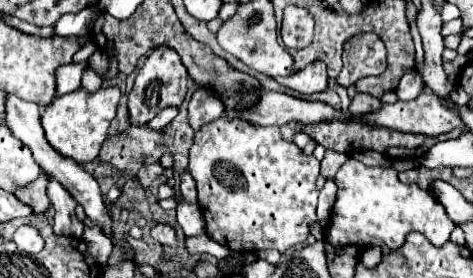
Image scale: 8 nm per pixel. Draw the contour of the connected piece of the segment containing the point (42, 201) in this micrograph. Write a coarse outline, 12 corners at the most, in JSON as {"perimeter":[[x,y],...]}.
{"perimeter":[[47,177],[43,185],[17,189],[17,197],[31,205],[35,213],[51,207],[47,199]]}

